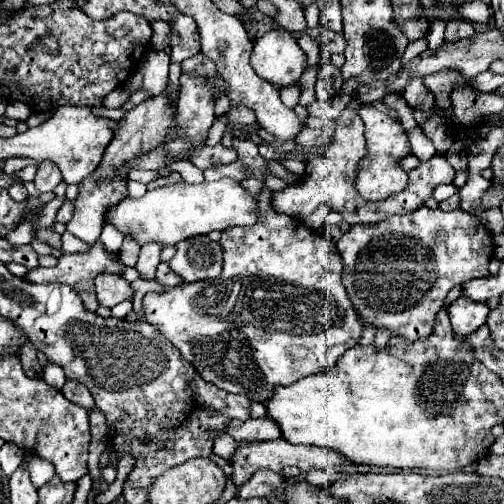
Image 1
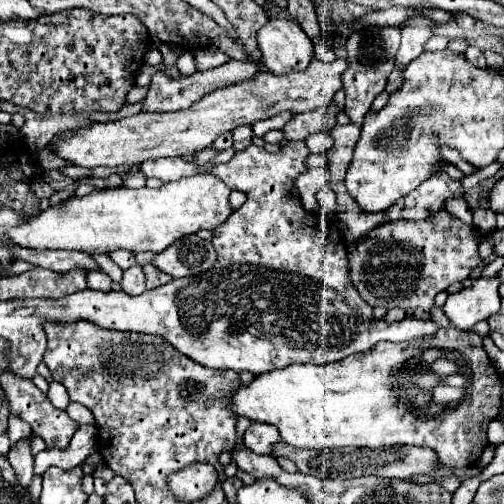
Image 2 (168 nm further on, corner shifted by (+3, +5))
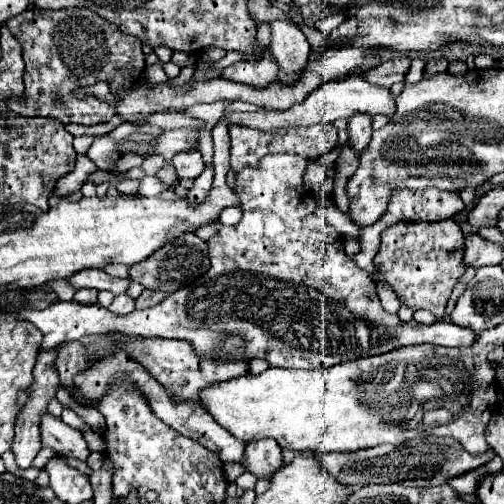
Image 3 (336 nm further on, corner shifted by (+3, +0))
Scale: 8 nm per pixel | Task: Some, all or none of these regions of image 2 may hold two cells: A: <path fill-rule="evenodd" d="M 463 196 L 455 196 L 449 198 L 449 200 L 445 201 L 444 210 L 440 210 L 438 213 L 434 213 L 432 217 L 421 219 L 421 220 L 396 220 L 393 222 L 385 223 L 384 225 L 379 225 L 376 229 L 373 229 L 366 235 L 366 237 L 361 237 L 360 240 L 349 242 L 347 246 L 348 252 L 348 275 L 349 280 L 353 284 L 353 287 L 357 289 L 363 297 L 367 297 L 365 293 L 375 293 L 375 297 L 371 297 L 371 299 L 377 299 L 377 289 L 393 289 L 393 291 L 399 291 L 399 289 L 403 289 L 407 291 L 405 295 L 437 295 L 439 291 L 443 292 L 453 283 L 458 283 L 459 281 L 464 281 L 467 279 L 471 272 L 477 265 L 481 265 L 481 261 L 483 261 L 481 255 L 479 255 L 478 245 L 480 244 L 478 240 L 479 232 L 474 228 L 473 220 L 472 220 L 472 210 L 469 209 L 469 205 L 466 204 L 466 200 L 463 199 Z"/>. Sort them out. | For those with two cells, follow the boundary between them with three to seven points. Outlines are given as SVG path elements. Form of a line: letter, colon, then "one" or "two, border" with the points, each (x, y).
A: two, border (443, 210), (447, 210), (466, 224), (473, 226)

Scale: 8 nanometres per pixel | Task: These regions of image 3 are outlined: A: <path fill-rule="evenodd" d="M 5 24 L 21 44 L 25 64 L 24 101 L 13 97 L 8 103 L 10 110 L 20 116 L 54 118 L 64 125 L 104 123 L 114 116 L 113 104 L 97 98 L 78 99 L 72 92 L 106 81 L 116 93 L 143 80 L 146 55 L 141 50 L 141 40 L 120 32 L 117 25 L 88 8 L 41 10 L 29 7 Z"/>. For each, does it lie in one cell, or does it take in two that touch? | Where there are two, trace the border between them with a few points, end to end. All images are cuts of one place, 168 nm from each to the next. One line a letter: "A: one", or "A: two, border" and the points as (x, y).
A: one

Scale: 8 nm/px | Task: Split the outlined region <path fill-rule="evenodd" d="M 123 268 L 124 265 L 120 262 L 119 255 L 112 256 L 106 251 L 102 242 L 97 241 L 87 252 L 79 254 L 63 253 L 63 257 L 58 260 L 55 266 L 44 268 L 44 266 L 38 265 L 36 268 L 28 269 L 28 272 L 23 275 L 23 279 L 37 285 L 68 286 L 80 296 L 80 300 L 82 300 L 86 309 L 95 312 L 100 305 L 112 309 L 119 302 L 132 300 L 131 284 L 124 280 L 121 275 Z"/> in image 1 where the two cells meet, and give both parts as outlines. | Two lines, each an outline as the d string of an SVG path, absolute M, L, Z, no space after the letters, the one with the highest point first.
M97 241L87 252L81 252L79 254L63 253L63 257L58 260L55 266L44 268L44 266L38 265L36 268L28 269L28 272L23 275L23 279L37 285L55 284L68 286L80 296L80 300L82 300L86 309L90 309L90 312L95 312L98 306L100 306L96 297L94 285L96 276L102 273L121 275L121 270L123 268L124 265L120 262L119 255L112 256L112 254L106 251L102 242Z
M102 273L94 280L96 297L100 305L111 308L119 302L132 300L131 284L122 275Z

